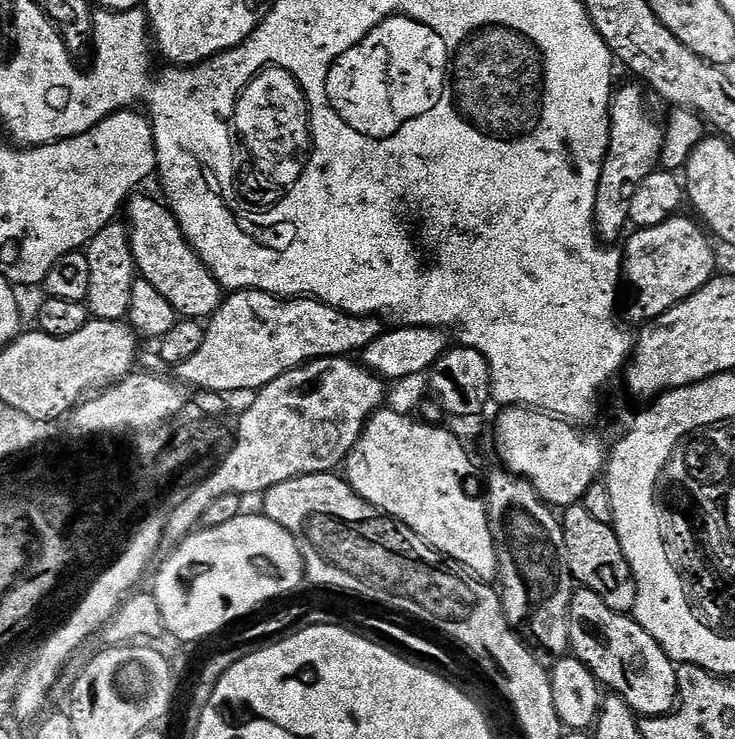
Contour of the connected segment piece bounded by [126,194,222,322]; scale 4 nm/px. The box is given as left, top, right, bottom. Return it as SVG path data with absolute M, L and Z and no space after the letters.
M140 195L129 196L126 205L128 241L132 247L132 257L136 263L137 273L146 282L150 282L150 286L157 288L158 294L162 294L162 298L166 298L166 302L170 302L170 306L174 306L177 317L187 318L192 322L200 322L205 318L212 317L220 308L222 299L220 283L216 281L214 274L210 274L210 270L204 265L202 258L198 258L196 251L188 245L188 240L178 226L176 215L172 213L172 209L168 207L167 203L161 202L159 199L156 201L152 196Z

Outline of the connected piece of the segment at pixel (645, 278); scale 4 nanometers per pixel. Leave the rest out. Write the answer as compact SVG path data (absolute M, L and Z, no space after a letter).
M677 214L658 226L636 228L633 236L627 237L628 245L622 248L622 292L628 295L624 312L636 326L658 319L666 310L702 290L717 275L709 233L692 220Z

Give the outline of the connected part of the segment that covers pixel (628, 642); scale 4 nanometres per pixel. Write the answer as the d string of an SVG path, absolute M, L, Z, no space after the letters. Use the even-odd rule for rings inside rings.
M577 587L568 606L568 643L577 660L582 661L609 693L621 696L637 717L664 716L673 711L680 691L676 685L677 665L662 650L662 646L631 615L610 610L598 594L589 588Z

